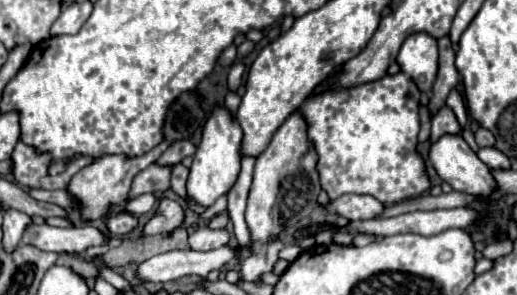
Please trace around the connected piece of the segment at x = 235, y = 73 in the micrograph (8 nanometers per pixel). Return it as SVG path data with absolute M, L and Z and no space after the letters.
M240 62L233 64L232 67L230 68L228 74L228 88L231 91L236 92L237 89L242 84L242 77L244 71L245 71L245 66Z

